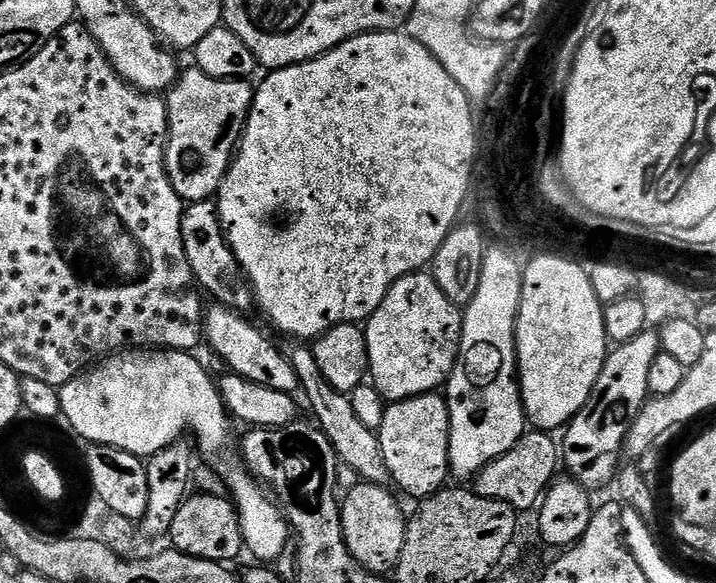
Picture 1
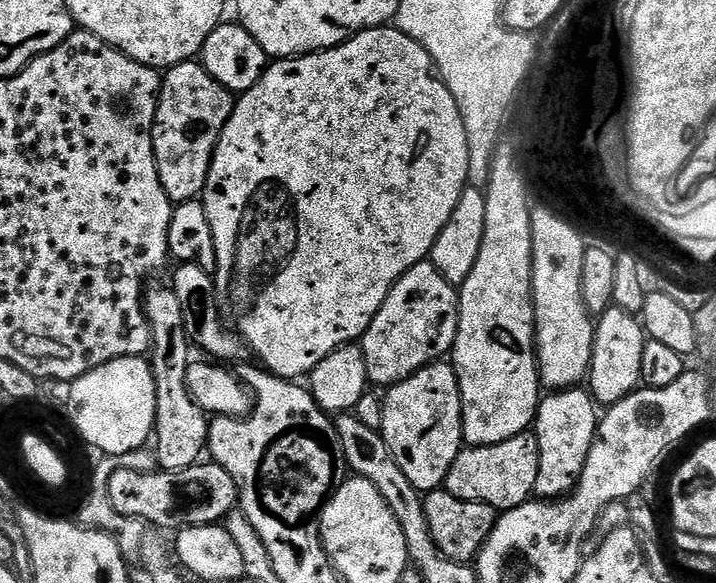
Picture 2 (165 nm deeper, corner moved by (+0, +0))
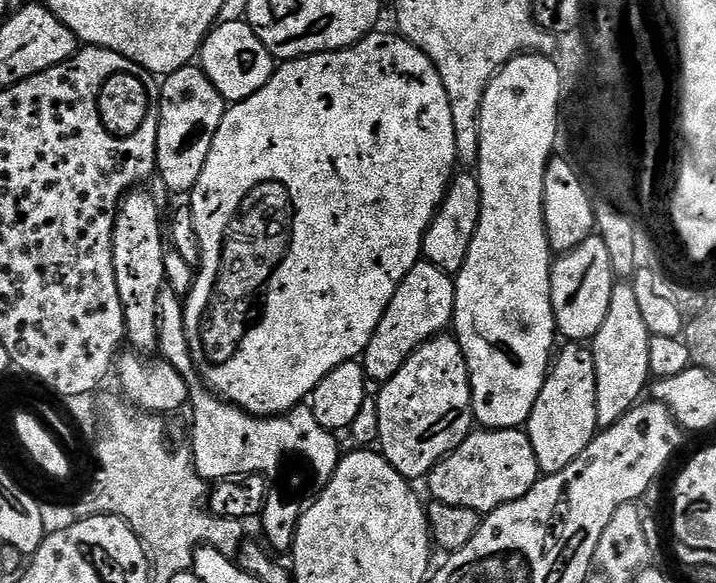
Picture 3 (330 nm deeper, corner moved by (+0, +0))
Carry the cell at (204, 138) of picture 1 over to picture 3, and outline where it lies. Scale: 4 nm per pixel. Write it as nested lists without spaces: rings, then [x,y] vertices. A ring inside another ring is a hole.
[[[189,66],[182,70],[174,70],[174,74],[163,77],[160,84],[160,125],[156,143],[156,171],[158,180],[161,180],[170,191],[191,193],[202,174],[202,166],[206,166],[206,158],[210,154],[214,134],[218,134],[218,126],[222,126],[225,111],[224,97],[214,86],[214,82],[210,82],[203,68]]]

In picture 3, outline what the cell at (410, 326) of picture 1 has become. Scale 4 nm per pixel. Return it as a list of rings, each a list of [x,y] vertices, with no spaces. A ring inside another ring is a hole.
[[[421,258],[410,274],[402,278],[394,298],[390,298],[390,306],[386,306],[386,314],[382,314],[382,322],[378,322],[378,330],[374,330],[374,338],[370,338],[370,346],[366,346],[362,363],[369,381],[383,382],[394,378],[394,374],[402,370],[405,362],[427,340],[441,335],[451,325],[455,305],[455,279],[429,260]]]

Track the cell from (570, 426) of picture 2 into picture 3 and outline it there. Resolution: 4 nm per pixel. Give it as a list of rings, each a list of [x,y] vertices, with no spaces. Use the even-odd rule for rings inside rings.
[[[568,342],[565,348],[555,353],[549,367],[548,376],[544,379],[542,394],[538,394],[538,402],[534,402],[534,410],[530,414],[526,431],[530,438],[530,446],[534,446],[534,458],[538,458],[538,466],[544,476],[558,474],[558,470],[566,470],[586,446],[598,434],[598,406],[596,405],[596,375],[594,374],[594,354],[591,347],[580,342]]]

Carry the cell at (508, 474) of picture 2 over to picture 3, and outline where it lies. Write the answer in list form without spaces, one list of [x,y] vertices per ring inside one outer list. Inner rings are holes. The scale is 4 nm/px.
[[[493,428],[469,434],[451,454],[433,466],[426,477],[426,485],[432,491],[432,500],[441,500],[450,506],[466,506],[487,514],[498,506],[506,506],[522,498],[541,476],[538,458],[534,458],[534,446],[530,446],[527,431]]]

